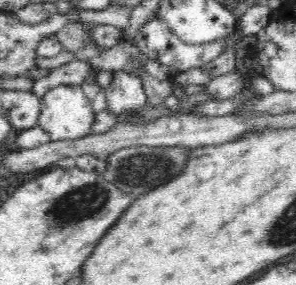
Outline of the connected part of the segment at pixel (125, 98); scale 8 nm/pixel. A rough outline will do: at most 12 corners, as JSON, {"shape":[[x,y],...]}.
{"shape":[[123,68],[106,89],[115,115],[147,105],[141,77]]}

